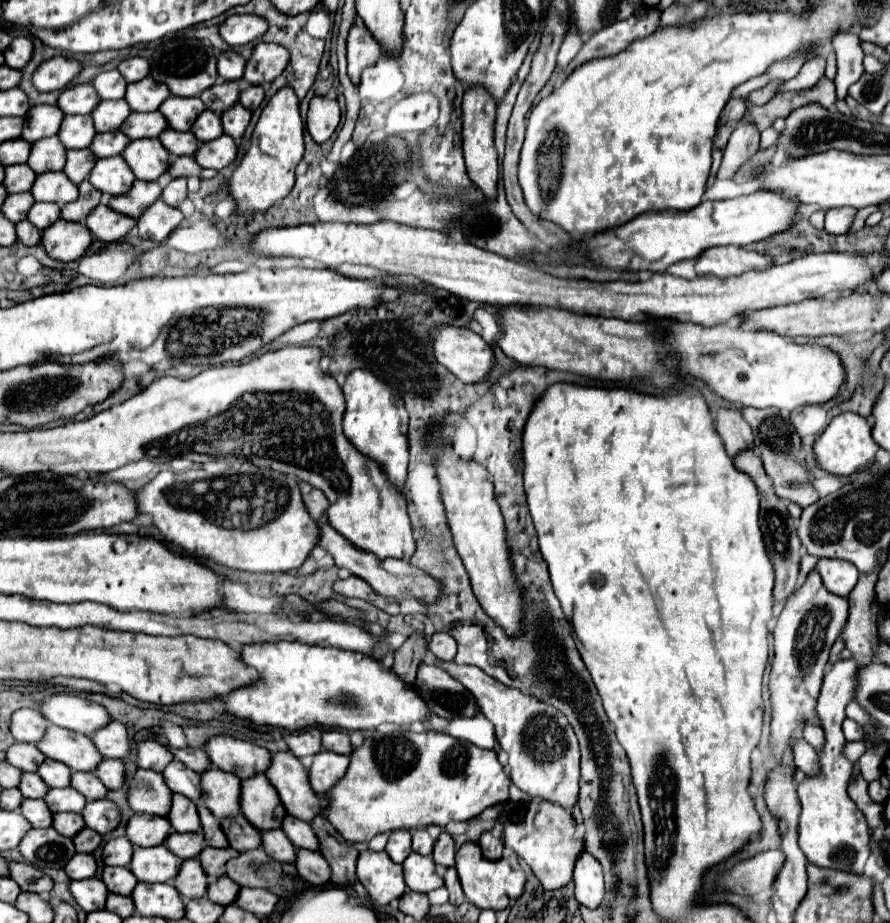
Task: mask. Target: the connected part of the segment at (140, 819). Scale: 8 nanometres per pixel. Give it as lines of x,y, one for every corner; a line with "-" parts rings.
134,814
126,824
126,838
134,846
158,846
170,834
170,822
162,816

